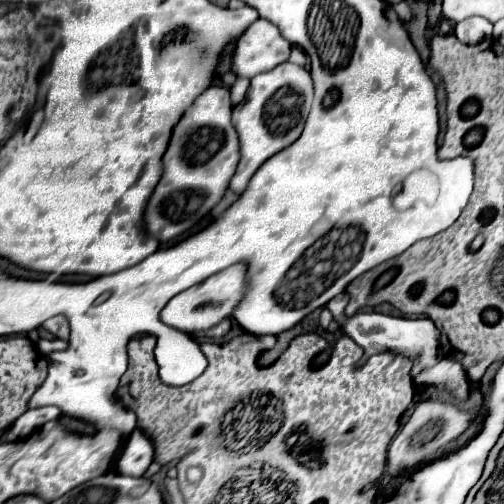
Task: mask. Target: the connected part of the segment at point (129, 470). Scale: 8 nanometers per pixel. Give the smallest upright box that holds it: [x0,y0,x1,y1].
[115,428,153,476]

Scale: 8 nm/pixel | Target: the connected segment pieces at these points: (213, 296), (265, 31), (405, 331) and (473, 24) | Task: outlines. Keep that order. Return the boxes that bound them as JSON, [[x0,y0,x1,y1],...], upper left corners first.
[[161,262,247,334],[233,18,293,78],[327,300,441,376],[453,16,493,44]]

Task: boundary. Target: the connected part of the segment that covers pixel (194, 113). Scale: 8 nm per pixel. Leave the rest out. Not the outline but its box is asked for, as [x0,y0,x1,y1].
[145,86,239,242]

